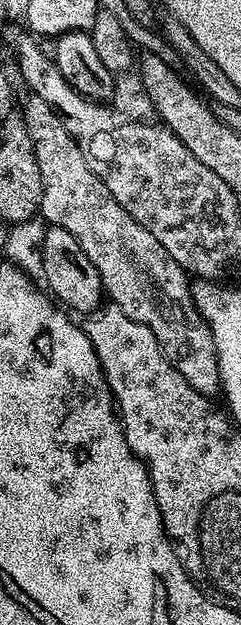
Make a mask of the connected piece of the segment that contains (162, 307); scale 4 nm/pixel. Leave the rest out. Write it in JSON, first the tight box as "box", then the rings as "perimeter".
{"box":[19,93,219,396],"perimeter":[[[32,93],[26,96],[25,104],[22,107],[20,104],[19,113],[24,117],[27,131],[33,138],[35,161],[39,161],[39,173],[43,177],[40,218],[46,224],[67,229],[67,233],[74,235],[79,245],[83,245],[83,253],[87,253],[87,257],[91,257],[91,265],[99,269],[106,296],[119,310],[127,313],[127,317],[147,325],[147,329],[155,333],[155,341],[159,341],[171,365],[175,365],[175,369],[183,373],[187,385],[191,385],[191,389],[195,389],[201,395],[216,396],[219,391],[217,350],[213,344],[209,322],[203,318],[200,309],[197,308],[197,302],[193,300],[191,279],[185,268],[173,260],[171,253],[167,253],[167,249],[163,249],[159,241],[155,241],[155,233],[139,225],[139,221],[135,221],[135,217],[131,217],[131,213],[127,213],[127,209],[123,209],[123,205],[119,205],[119,201],[111,197],[107,185],[103,185],[103,181],[99,181],[91,165],[87,165],[71,133],[63,129],[63,121],[59,121],[55,109],[51,109],[51,105],[43,101],[43,97]]]}

